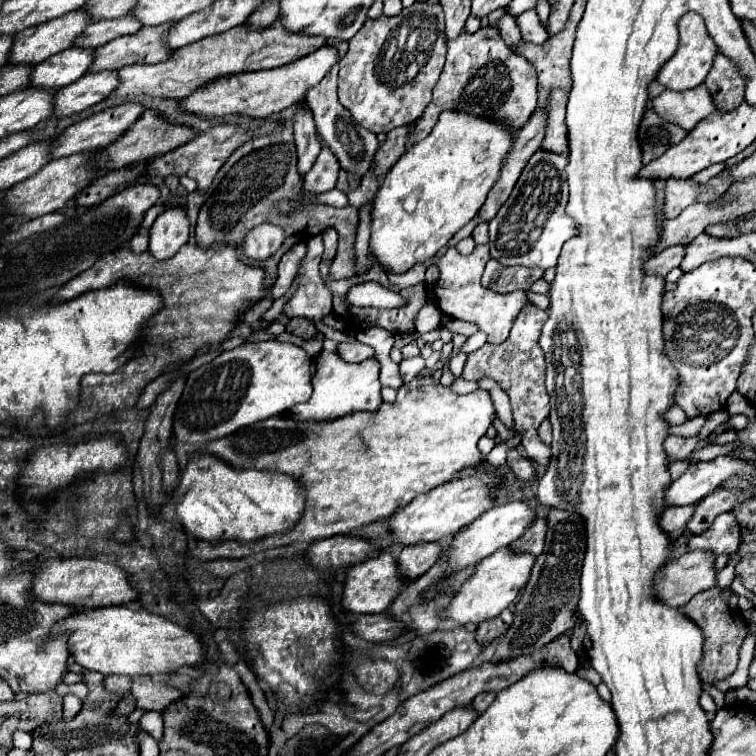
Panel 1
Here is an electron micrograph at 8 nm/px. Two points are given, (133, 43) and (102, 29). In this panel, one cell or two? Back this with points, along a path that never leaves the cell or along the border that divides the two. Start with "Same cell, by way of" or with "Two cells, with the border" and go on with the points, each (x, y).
Two cells, with the border (97, 50), (101, 46), (112, 42), (115, 38), (138, 32), (144, 25)

